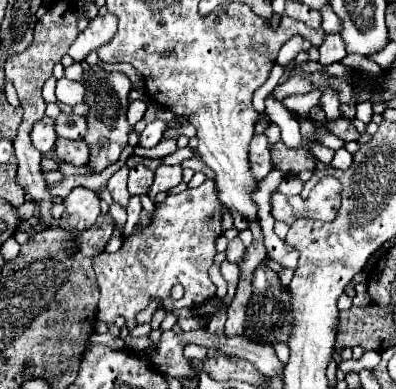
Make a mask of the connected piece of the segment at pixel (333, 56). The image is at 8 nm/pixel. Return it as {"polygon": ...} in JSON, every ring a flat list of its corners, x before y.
{"polygon":[[327,34,318,50,320,55,318,62,322,65,340,62,347,56,344,42,339,34]]}

